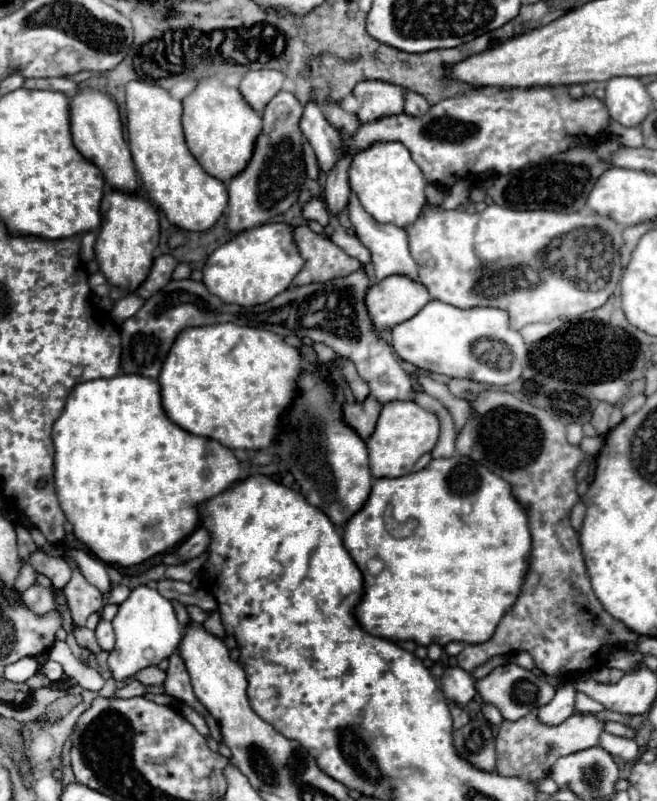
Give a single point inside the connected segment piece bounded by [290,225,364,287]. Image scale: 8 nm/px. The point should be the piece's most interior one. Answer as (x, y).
(323, 260)

